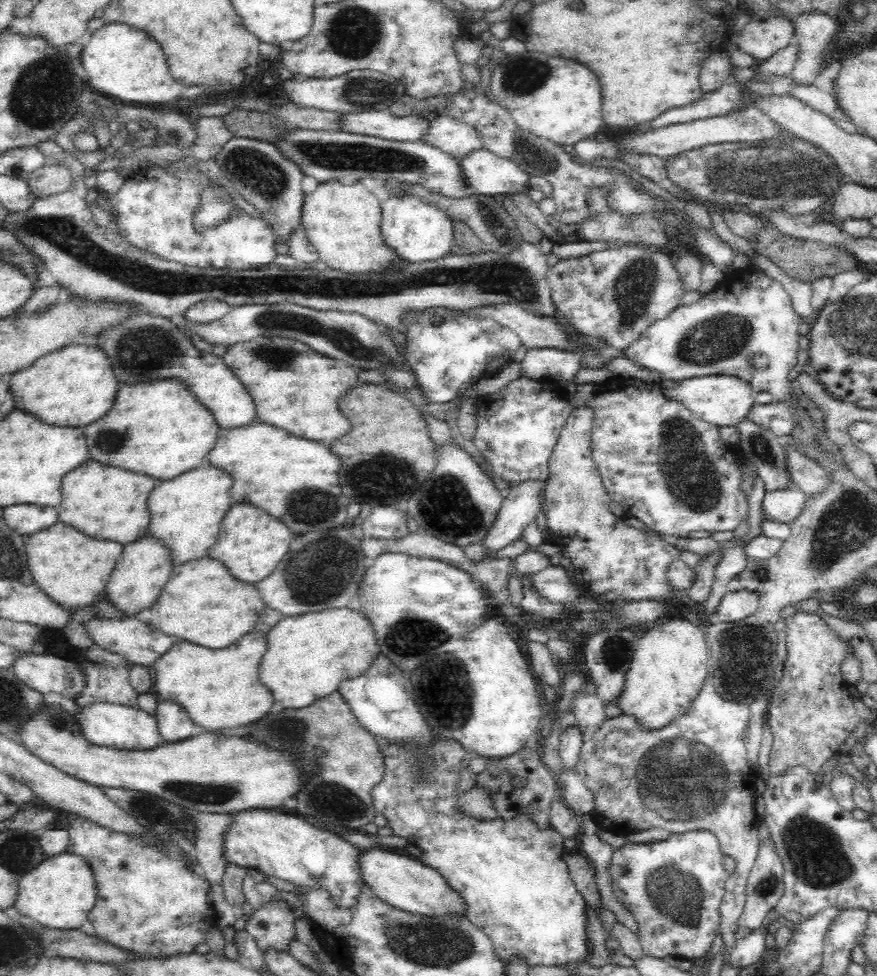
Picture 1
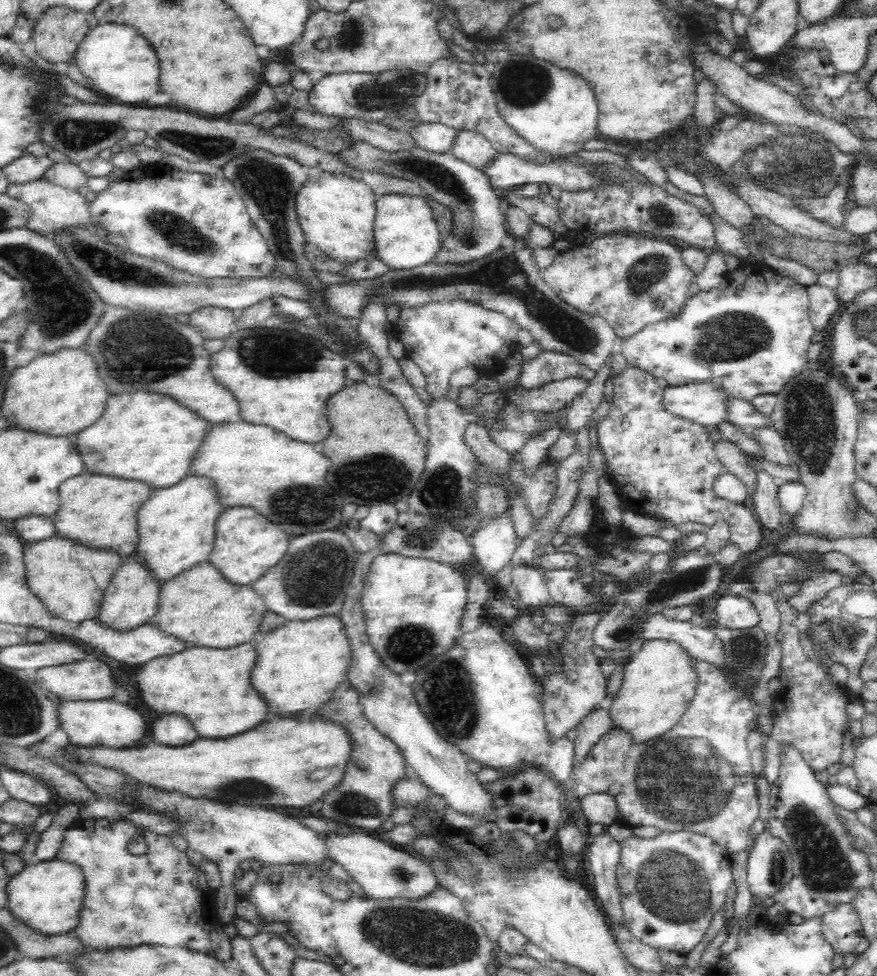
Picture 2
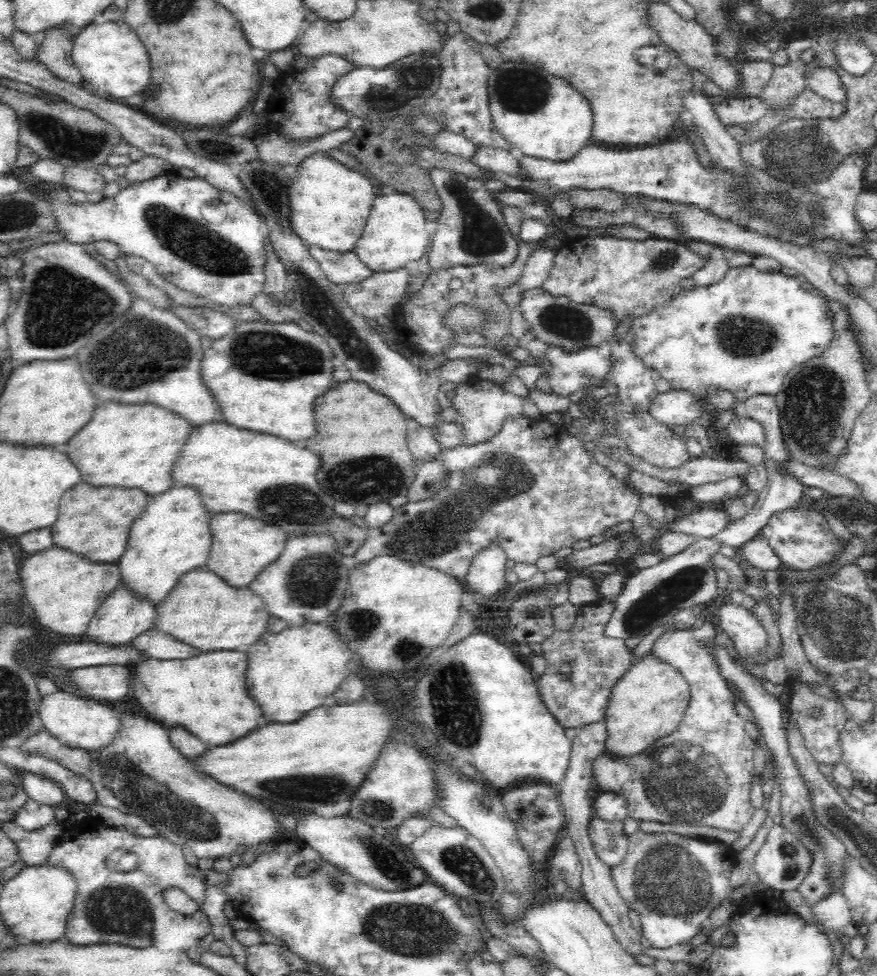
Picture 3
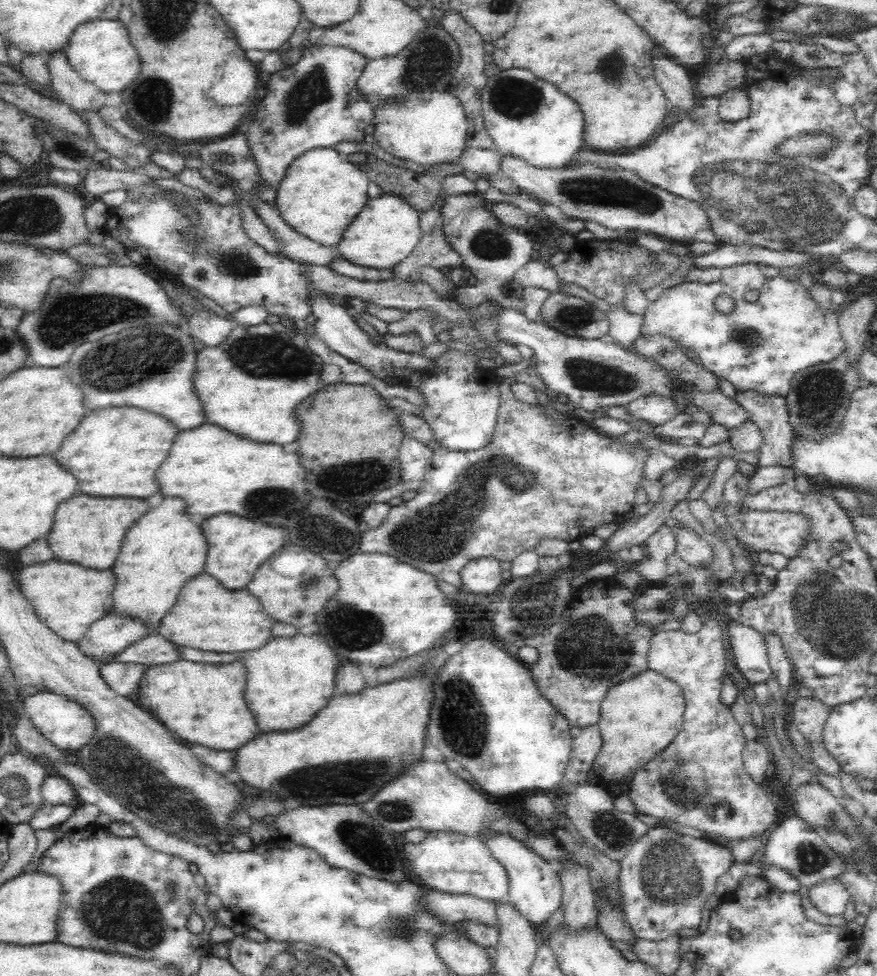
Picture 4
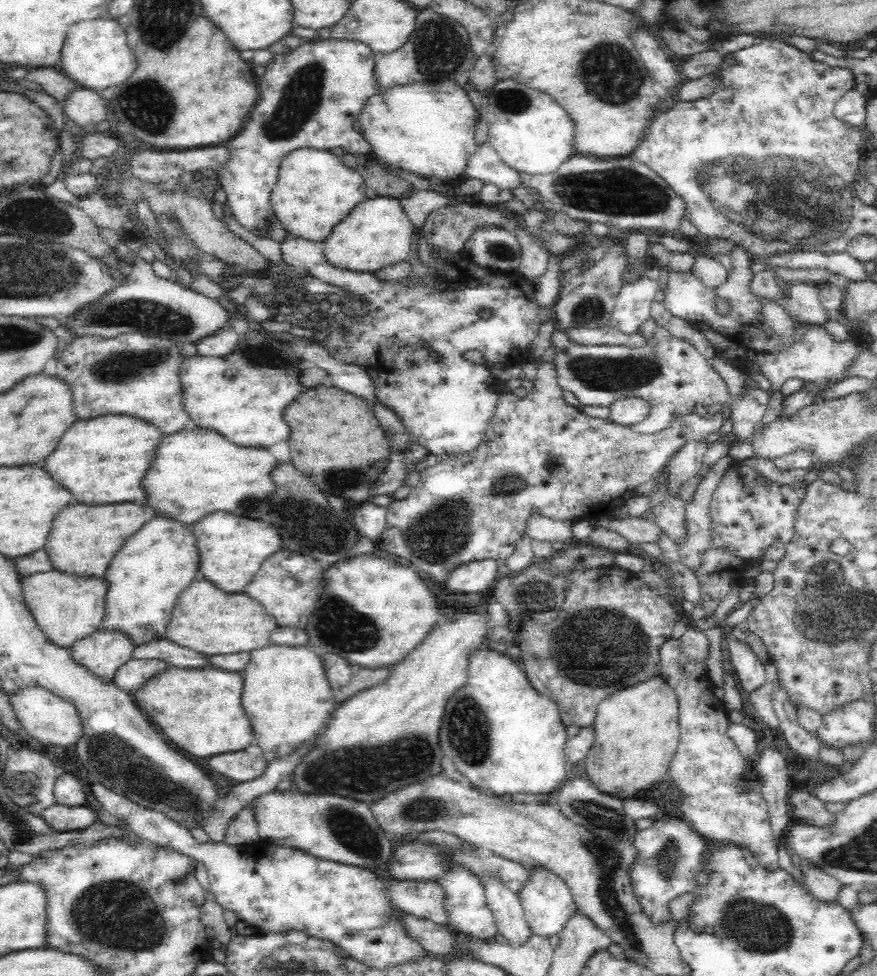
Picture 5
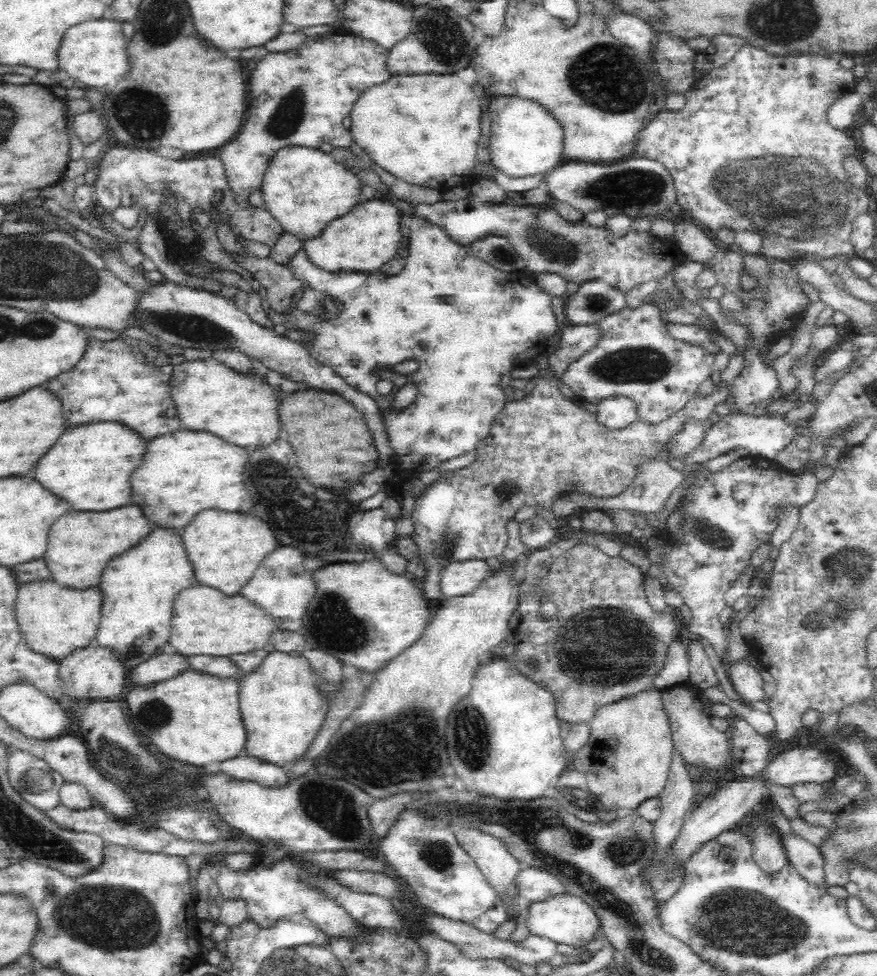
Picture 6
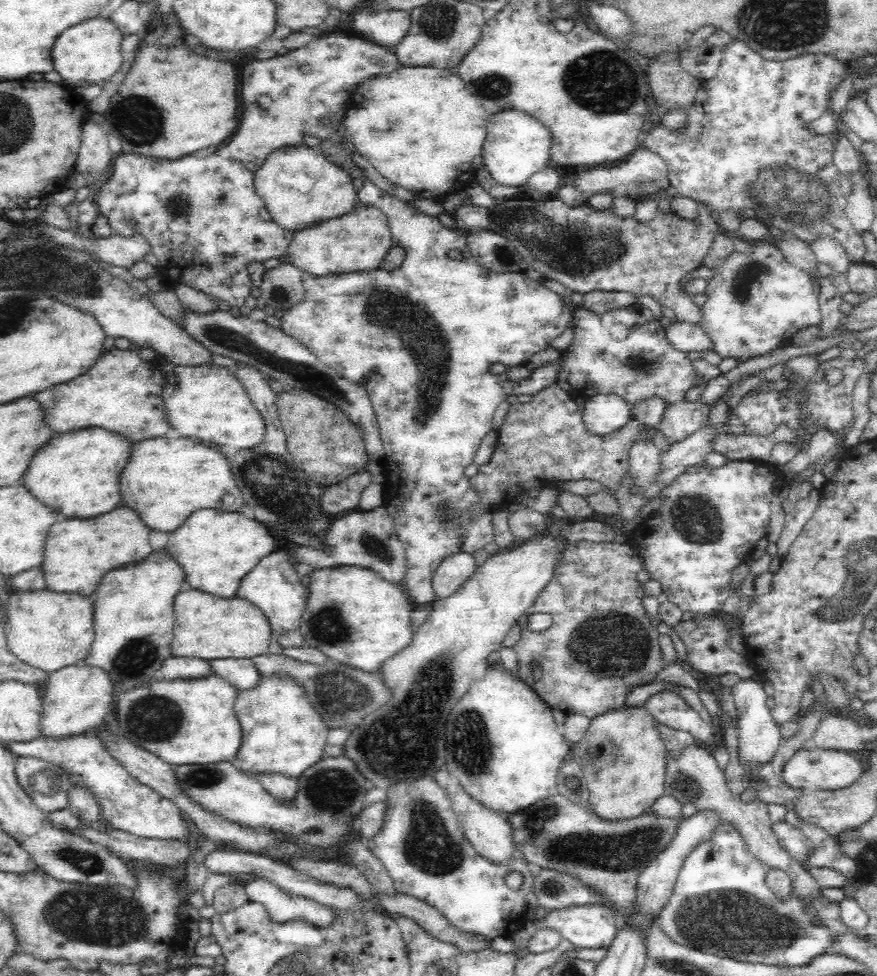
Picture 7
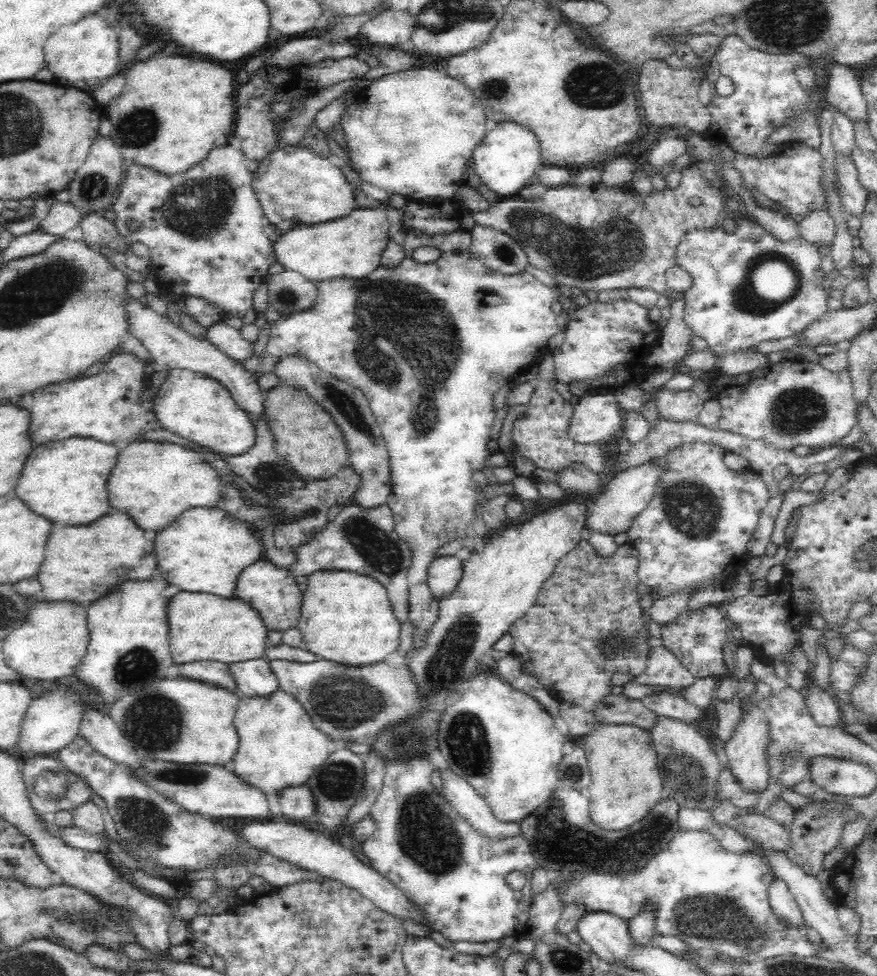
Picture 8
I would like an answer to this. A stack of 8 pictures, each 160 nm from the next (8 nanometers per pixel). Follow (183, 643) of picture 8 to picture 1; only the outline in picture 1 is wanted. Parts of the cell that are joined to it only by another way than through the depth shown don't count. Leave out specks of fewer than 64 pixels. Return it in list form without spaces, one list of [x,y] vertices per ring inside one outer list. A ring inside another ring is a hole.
[[[206,556],[173,567],[156,604],[146,608],[138,619],[152,623],[163,633],[178,639],[220,650],[246,636],[258,622],[265,602],[252,584],[238,582],[220,561]]]

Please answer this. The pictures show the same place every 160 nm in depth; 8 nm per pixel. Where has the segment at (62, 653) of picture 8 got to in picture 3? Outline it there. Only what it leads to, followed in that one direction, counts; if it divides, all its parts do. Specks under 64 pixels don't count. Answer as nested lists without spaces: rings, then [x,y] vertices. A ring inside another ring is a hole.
[[[56,546],[28,556],[18,573],[22,600],[38,626],[46,626],[60,636],[84,637],[100,605],[121,583],[117,564],[92,563]]]

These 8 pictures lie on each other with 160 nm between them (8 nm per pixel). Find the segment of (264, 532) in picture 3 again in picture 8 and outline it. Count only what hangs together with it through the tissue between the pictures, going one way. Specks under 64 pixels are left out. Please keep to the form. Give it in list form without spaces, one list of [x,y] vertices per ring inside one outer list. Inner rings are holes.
[[[216,507],[188,508],[182,516],[170,522],[156,534],[154,553],[157,568],[170,586],[186,592],[206,592],[222,598],[232,598],[238,574],[262,558],[261,544],[248,528],[232,520]]]

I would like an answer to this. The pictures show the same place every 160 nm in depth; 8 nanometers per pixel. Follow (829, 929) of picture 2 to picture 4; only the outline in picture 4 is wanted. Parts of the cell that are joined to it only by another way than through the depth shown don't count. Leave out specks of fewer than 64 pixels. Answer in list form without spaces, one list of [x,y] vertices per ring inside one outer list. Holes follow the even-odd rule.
[[[825,878],[809,888],[809,898],[822,913],[842,916],[850,905],[849,892],[840,879]]]

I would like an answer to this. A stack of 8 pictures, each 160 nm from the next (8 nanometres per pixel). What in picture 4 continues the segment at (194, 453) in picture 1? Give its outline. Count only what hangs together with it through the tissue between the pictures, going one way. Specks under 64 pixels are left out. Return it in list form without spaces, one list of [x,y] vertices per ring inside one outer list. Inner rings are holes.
[[[110,407],[86,412],[52,456],[77,480],[76,494],[145,499],[156,494],[152,476],[158,464],[168,456],[174,438],[175,426],[164,420],[138,408]]]

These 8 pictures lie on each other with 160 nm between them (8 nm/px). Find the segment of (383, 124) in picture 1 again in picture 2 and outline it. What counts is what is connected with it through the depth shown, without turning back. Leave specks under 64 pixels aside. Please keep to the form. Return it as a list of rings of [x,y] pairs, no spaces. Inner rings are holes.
[[[421,122],[408,133],[414,137],[420,148],[445,154],[450,153],[454,148],[460,131],[442,123]]]

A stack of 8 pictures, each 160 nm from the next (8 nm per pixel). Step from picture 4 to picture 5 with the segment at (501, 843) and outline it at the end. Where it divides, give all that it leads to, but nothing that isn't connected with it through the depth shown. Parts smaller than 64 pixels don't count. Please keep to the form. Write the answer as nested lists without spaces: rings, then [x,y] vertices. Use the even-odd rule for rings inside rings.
[[[531,868],[532,878],[526,884],[526,888],[518,892],[524,909],[525,919],[533,934],[550,937],[560,936],[560,932],[566,928],[566,924],[576,915],[578,905],[574,902],[568,885],[562,882],[555,874],[539,868]]]

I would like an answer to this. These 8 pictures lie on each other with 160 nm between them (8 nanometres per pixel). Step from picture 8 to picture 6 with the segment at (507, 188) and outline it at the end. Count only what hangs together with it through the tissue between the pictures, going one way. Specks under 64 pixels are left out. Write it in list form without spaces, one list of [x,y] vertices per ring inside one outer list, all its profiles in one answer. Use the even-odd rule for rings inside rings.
[[[496,96],[488,101],[488,118],[491,122],[488,148],[491,164],[497,171],[505,176],[523,178],[538,173],[548,174],[564,162],[563,130],[544,107],[516,96]]]

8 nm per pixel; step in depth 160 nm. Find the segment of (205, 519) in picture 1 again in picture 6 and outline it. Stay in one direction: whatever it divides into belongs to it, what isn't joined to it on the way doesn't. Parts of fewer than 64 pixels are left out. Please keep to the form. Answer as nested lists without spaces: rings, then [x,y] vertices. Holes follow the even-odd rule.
[[[155,527],[140,548],[112,560],[104,569],[97,588],[102,595],[101,619],[94,643],[116,655],[130,674],[140,664],[170,651],[171,618],[176,597],[194,582],[180,536],[170,528]]]

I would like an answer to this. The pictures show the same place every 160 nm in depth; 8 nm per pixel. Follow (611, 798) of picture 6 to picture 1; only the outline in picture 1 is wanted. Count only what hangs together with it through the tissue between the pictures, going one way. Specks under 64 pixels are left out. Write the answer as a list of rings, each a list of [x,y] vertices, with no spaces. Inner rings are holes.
[[[682,618],[666,619],[638,638],[616,706],[646,731],[656,731],[684,714],[696,700],[709,674],[704,627]]]

